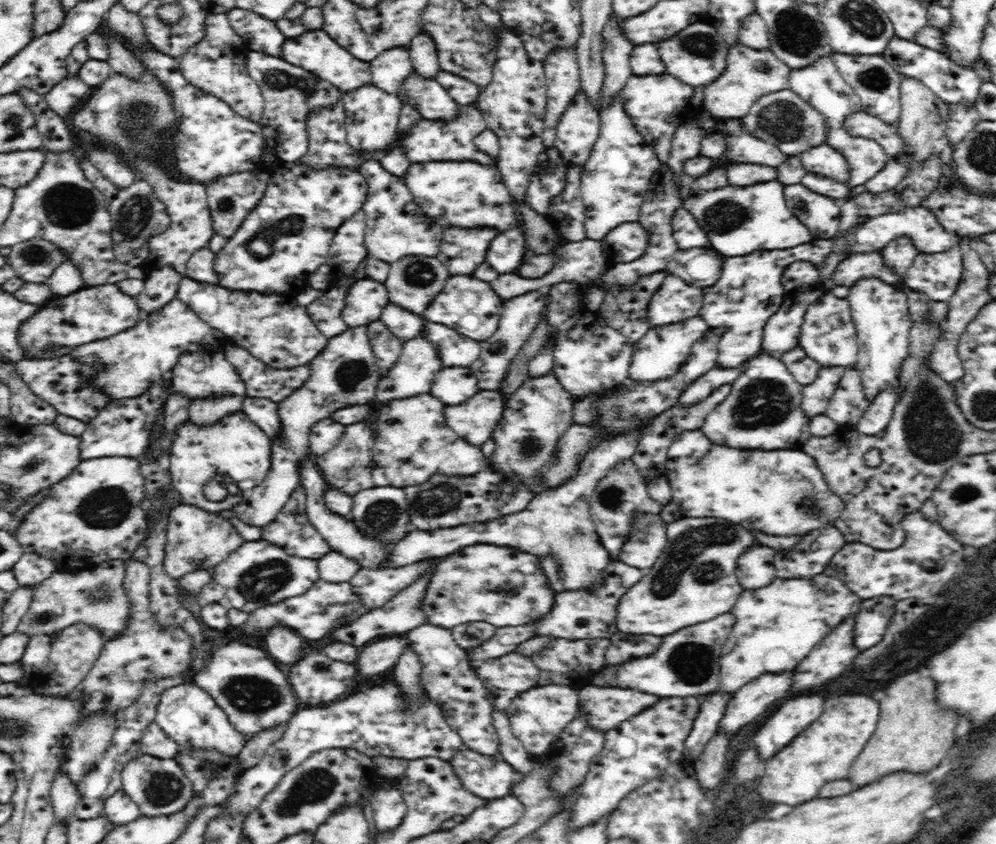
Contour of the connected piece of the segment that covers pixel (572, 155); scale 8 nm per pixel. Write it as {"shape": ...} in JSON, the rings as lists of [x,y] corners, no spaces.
{"shape":[[[580,88],[575,104],[567,109],[558,122],[554,147],[561,154],[564,165],[580,165],[583,168],[584,162],[590,158],[592,146],[599,138],[600,130],[600,114]]]}

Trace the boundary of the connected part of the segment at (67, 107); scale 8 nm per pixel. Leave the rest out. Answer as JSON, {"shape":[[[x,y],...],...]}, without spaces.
{"shape":[[[68,76],[60,84],[52,88],[46,95],[49,108],[55,110],[59,116],[66,118],[73,108],[76,108],[80,101],[88,100],[92,87],[86,85],[80,78]]]}

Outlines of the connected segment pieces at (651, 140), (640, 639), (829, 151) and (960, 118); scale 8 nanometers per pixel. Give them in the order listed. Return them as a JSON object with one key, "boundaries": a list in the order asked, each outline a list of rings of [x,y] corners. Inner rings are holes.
{"boundaries":[[[[666,72],[648,76],[632,75],[626,81],[620,95],[623,98],[625,112],[632,118],[636,129],[644,136],[644,142],[652,147],[652,150],[658,155],[658,159],[662,163],[669,159],[672,139],[674,139],[678,126],[686,122],[686,120],[692,122],[697,119],[704,101],[704,89],[702,87],[694,88],[694,86],[690,86]]],[[[614,634],[612,644],[606,648],[606,666],[616,666],[630,662],[634,658],[650,656],[662,644],[660,636],[628,636],[628,634]]],[[[829,144],[816,145],[799,154],[802,165],[807,173],[820,174],[822,176],[847,183],[848,162],[837,150]]],[[[950,105],[945,140],[949,141],[952,147],[958,146],[960,140],[964,140],[980,121],[974,105]]]]}

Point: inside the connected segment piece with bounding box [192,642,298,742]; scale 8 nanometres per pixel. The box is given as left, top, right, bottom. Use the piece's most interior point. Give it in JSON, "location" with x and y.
{"location":[244,681]}

